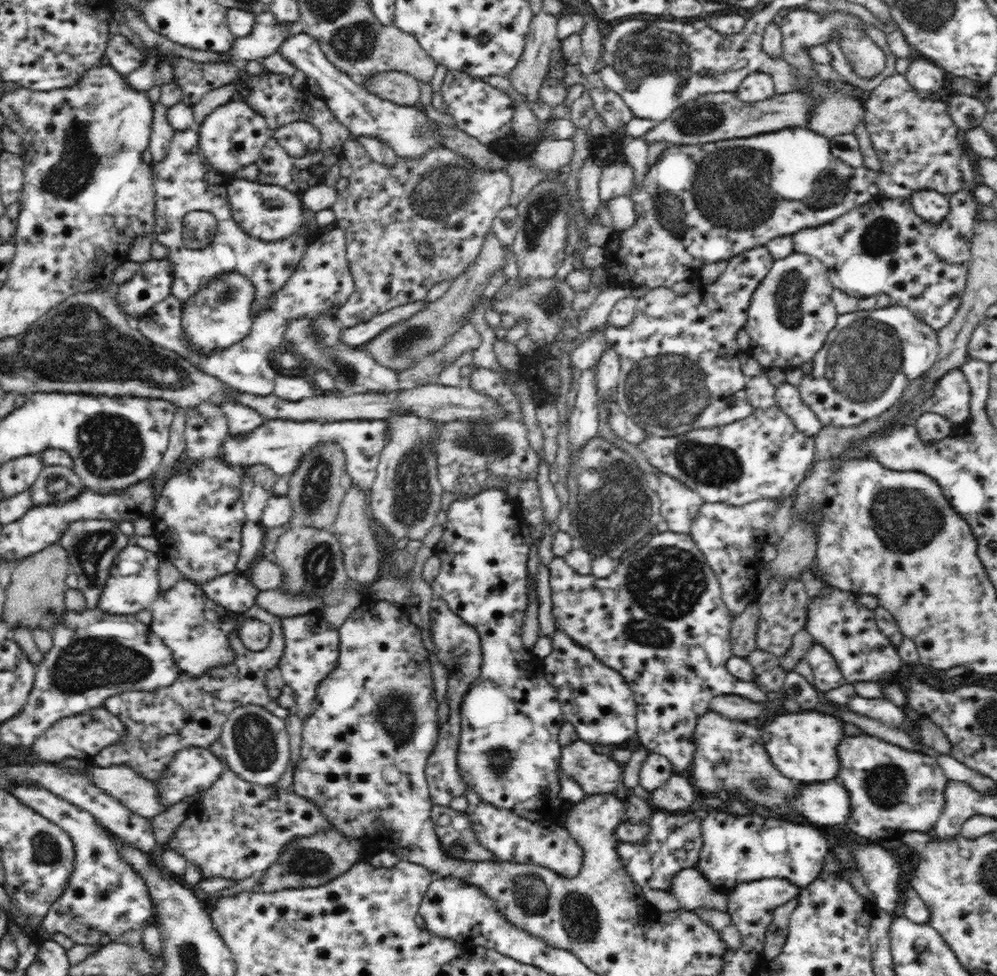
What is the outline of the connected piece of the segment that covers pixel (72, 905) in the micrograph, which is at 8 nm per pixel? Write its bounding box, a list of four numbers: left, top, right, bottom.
[11,785,154,954]

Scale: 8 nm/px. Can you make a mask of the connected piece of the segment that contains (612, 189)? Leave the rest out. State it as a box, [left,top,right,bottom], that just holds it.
[599,163,634,204]

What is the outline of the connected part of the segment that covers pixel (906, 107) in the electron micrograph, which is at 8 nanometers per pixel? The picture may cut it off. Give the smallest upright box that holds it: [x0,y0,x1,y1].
[863,73,977,198]

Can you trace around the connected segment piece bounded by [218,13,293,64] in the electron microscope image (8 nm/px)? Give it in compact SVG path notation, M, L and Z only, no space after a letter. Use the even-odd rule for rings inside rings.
M274 14L256 16L252 32L244 37L236 37L231 50L219 54L218 62L235 62L243 64L248 61L258 61L272 54L293 34L292 27L286 27L276 21Z

